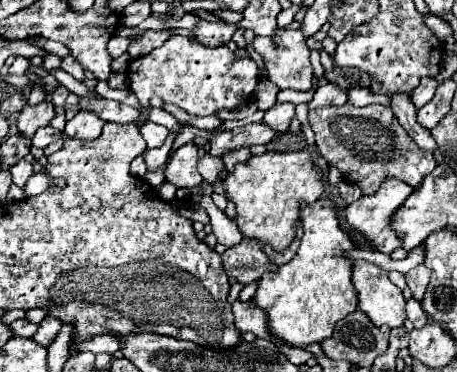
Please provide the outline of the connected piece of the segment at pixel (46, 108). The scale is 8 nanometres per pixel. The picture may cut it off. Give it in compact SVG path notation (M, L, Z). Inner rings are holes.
M50 99L42 101L42 103L36 105L36 107L28 107L28 105L26 105L26 107L20 111L20 115L18 115L18 123L16 123L16 125L18 125L18 133L20 133L20 135L26 135L28 139L32 139L32 135L36 133L36 129L48 125L54 115L56 115L56 113L54 113L54 105L52 105Z

